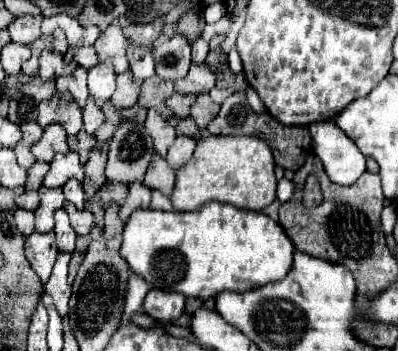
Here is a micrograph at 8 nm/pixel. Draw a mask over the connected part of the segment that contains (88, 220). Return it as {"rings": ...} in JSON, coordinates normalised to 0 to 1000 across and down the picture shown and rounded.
{"rings":[[[166,581],[166,604],[176,615],[176,638],[186,650],[186,661],[196,672],[216,672],[226,661],[226,650],[236,644],[236,621],[231,604],[221,598],[196,598],[186,581]]]}

